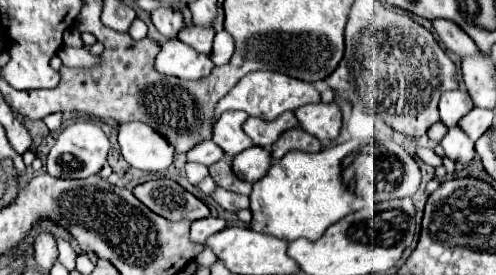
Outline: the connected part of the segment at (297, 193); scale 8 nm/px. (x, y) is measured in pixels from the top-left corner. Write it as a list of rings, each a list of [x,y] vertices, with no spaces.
[[[348,140],[344,144],[320,150],[316,154],[308,154],[308,152],[288,152],[282,160],[276,160],[270,170],[266,172],[266,176],[262,176],[256,184],[254,190],[250,194],[250,210],[252,210],[252,222],[250,228],[262,234],[270,234],[276,238],[284,238],[284,240],[294,240],[294,238],[308,238],[308,240],[316,240],[320,238],[328,226],[332,226],[334,222],[338,222],[340,218],[348,216],[350,212],[354,212],[354,200],[358,198],[354,194],[352,188],[348,188],[348,182],[344,178],[344,170],[350,164],[348,156],[356,156],[360,152],[360,140]]]

